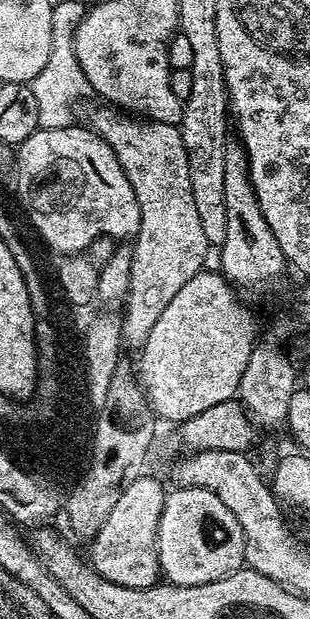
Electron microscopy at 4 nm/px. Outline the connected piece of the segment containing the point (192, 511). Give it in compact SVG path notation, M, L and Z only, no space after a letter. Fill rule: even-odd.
M180 486L167 491L162 516L158 520L158 560L160 573L173 586L197 586L222 580L244 566L242 524L206 488Z

